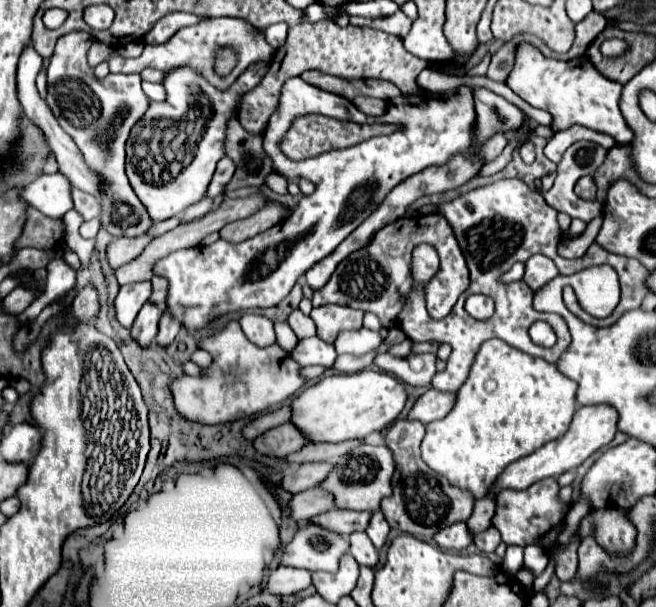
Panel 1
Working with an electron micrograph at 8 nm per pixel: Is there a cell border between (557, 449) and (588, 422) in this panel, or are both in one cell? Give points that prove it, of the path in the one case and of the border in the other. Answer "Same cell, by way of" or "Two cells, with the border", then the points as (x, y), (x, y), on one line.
Same cell, by way of (577, 443)

